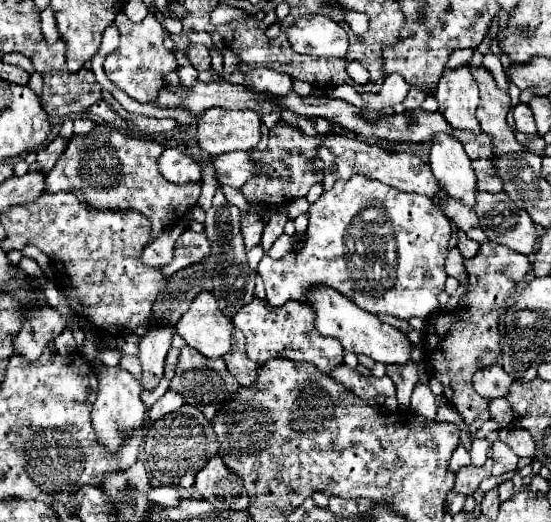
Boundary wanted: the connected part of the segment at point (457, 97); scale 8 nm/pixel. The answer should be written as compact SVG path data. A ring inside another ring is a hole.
M461 64L453 70L445 68L439 82L435 84L433 98L439 102L439 112L453 128L471 130L475 134L481 132L475 118L479 90L467 64Z

